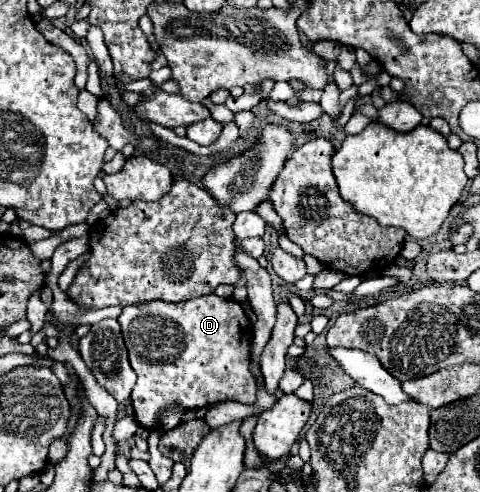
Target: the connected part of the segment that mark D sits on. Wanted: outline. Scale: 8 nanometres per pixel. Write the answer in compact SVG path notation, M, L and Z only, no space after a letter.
M210 294L178 304L158 300L132 304L122 308L118 322L130 364L138 376L132 390L132 408L138 424L144 428L156 428L158 412L174 404L192 410L220 400L238 400L242 404L256 402L256 384L250 372L248 352L252 324L242 304L234 298Z

